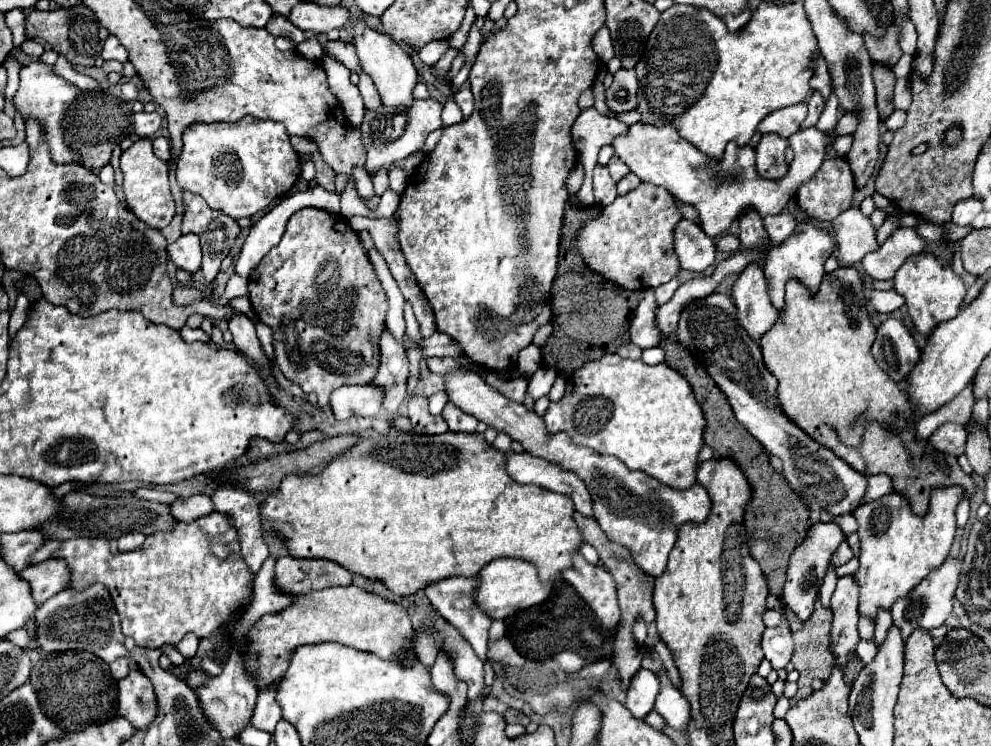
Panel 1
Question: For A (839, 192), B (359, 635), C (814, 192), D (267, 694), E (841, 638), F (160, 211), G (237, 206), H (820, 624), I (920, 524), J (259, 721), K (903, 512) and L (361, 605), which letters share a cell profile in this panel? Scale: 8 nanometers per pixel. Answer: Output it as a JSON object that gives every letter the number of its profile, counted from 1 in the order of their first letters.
{"A":1,"B":2,"C":1,"D":3,"E":4,"F":5,"G":6,"H":7,"I":8,"J":3,"K":8,"L":2}

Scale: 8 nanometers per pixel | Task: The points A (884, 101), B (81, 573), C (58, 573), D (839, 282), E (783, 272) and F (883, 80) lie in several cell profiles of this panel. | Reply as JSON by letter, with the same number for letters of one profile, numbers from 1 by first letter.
{"A":1,"B":2,"C":3,"D":4,"E":5,"F":1}

